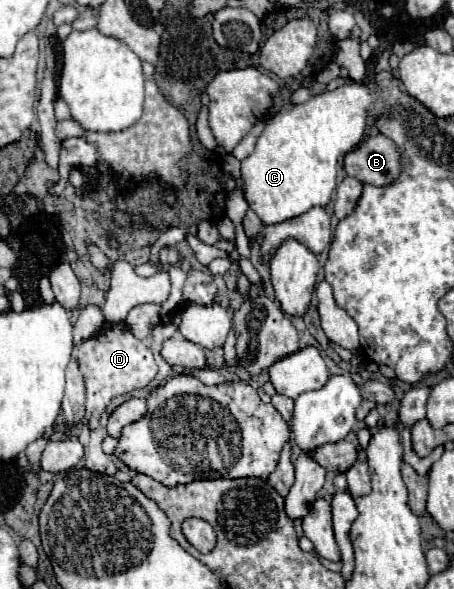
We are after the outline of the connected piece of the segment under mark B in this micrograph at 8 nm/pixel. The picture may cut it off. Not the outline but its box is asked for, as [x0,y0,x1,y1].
[344,134,400,186]

